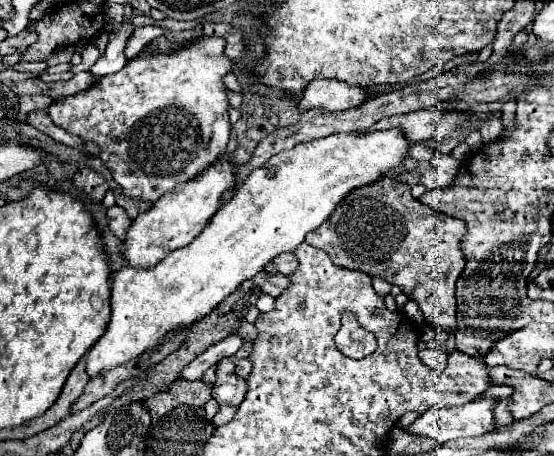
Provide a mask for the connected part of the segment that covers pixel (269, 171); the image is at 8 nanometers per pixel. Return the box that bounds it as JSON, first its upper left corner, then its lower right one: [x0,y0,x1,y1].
[85,129,409,379]

